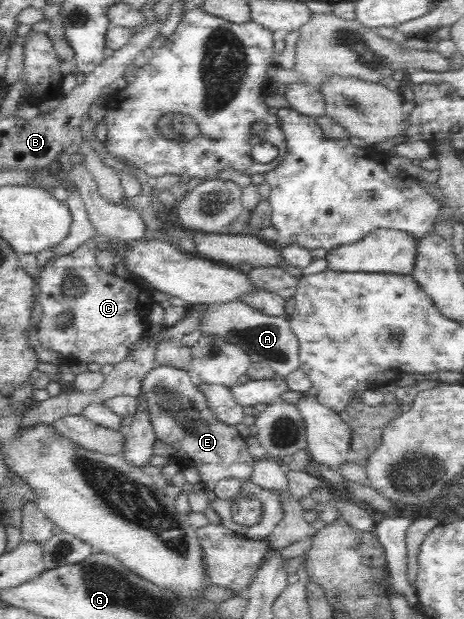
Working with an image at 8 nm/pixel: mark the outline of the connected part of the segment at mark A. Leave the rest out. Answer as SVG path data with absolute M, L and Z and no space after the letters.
M242 300L206 305L200 331L203 335L219 336L239 346L245 350L252 362L266 363L279 380L287 379L289 374L295 373L300 368L299 341L287 317L267 316Z

